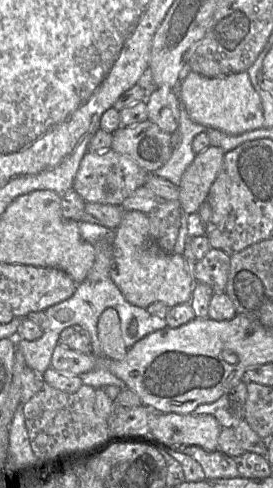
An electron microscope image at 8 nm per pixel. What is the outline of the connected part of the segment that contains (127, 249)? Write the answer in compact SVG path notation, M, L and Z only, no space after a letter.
M135 210L125 211L120 225L113 232L110 278L130 304L144 309L155 302L161 302L169 308L190 302L193 292L193 280L186 271L183 255L160 249L151 238L148 216Z

